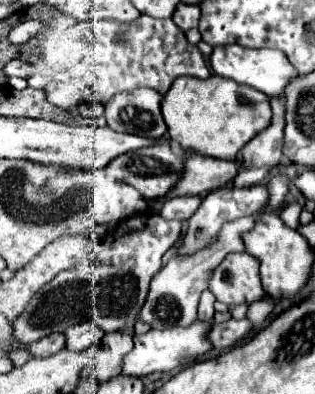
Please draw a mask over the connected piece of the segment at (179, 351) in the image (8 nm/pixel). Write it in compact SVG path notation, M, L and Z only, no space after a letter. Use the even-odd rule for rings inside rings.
M194 321L190 327L172 327L164 331L148 331L144 335L134 335L134 349L124 357L124 365L120 365L120 375L130 375L130 377L146 377L148 373L160 371L172 371L176 367L188 367L196 363L206 351L212 349L210 341L206 339L206 333L210 329L212 321Z

